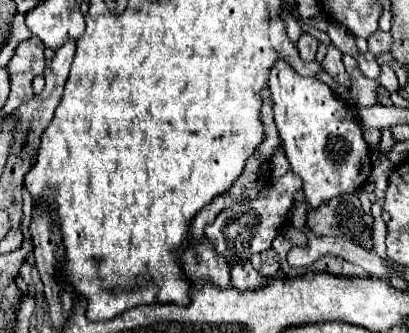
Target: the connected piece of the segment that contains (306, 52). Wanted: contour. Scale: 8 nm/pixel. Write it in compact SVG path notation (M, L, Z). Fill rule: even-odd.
M303 33L303 35L301 35L297 47L299 47L299 55L301 55L301 59L303 59L305 63L315 61L317 45L319 45L319 41L317 41L313 35L309 35L309 33Z

